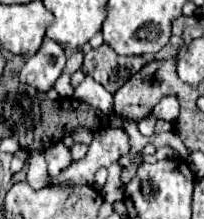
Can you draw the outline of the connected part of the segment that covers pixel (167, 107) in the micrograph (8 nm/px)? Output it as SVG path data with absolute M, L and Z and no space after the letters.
M163 97L161 103L152 110L152 114L157 119L173 123L177 119L177 115L179 115L179 103L177 103L175 97Z

